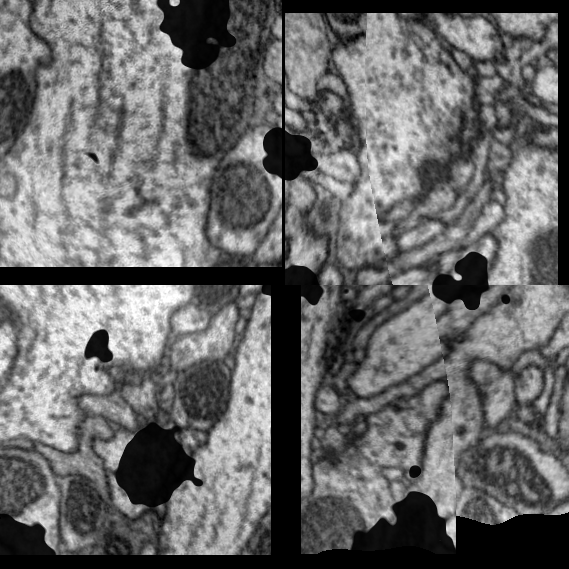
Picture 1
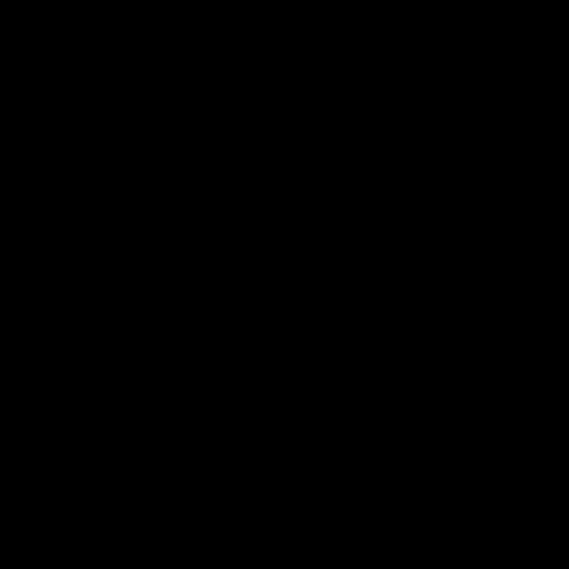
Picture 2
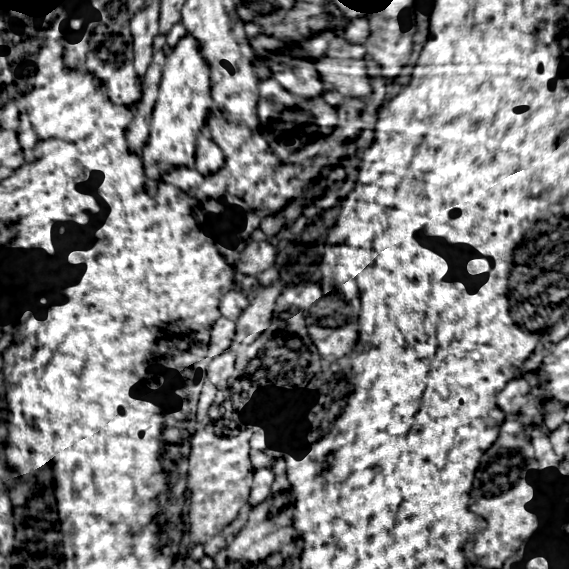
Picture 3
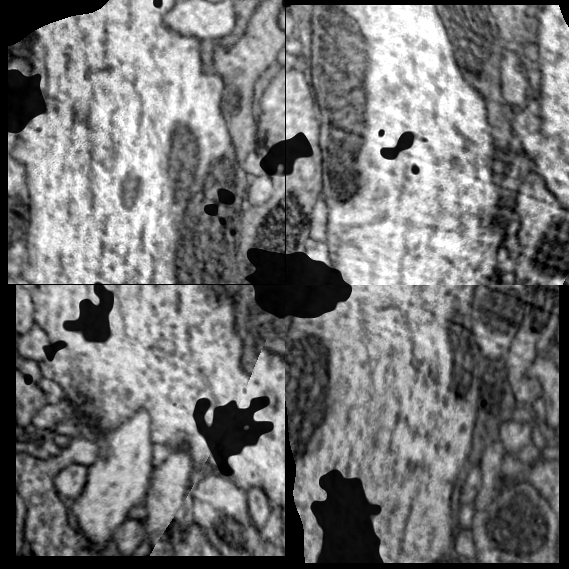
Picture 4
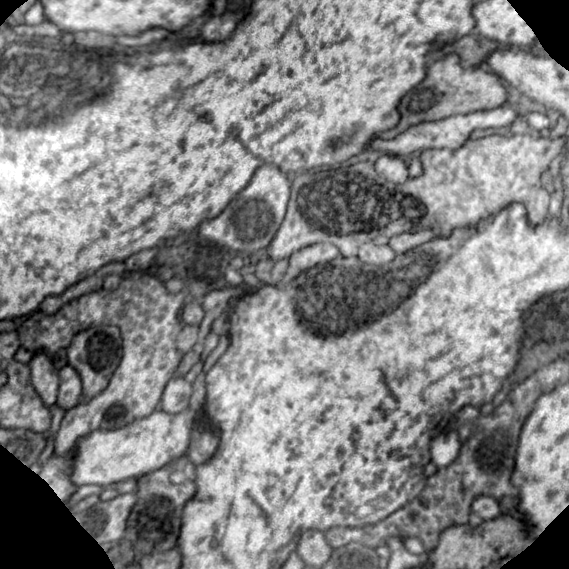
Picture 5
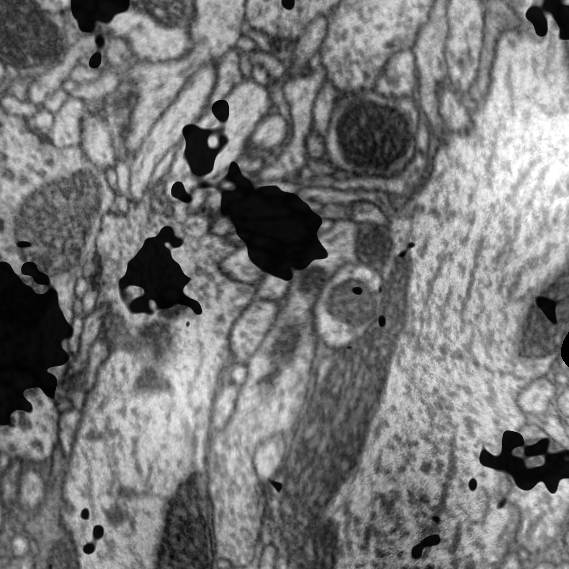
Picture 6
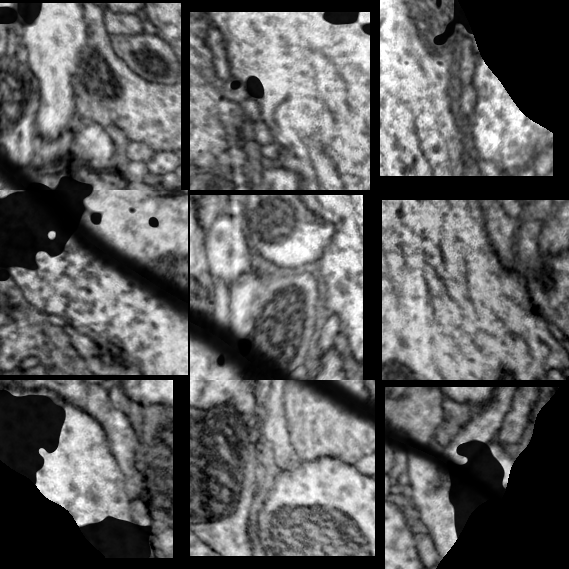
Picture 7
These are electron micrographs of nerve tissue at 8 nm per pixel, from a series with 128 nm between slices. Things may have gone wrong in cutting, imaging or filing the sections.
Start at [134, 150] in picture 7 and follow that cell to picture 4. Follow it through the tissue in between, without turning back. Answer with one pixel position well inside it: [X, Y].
[28, 397]

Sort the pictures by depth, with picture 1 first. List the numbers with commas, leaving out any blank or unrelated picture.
1, 6, 4, 3, 5, 7

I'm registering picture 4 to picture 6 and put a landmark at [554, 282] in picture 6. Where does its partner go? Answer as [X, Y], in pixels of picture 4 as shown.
[303, 427]

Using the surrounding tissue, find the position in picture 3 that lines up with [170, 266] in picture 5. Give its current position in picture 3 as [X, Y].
[312, 229]

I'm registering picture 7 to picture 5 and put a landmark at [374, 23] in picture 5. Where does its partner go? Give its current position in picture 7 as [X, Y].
[481, 363]

